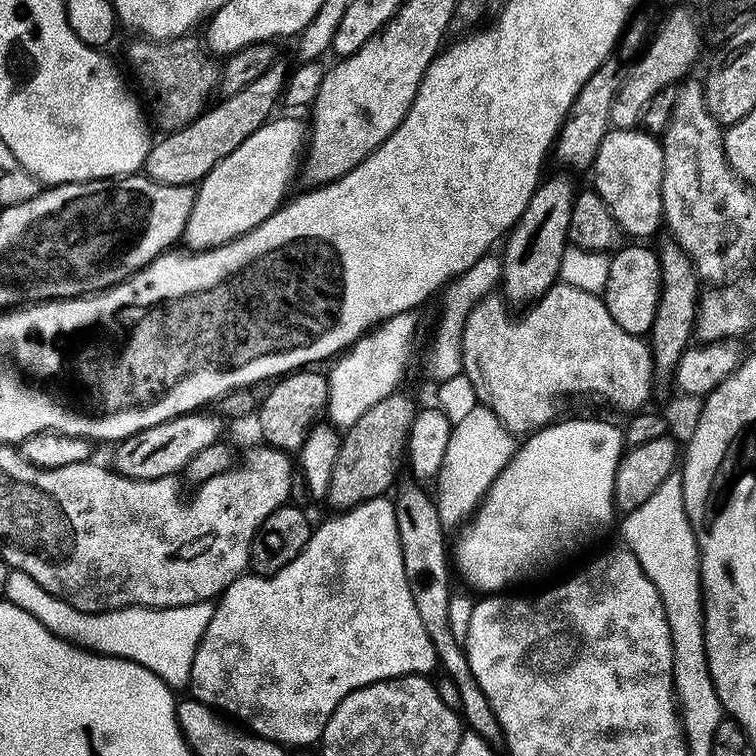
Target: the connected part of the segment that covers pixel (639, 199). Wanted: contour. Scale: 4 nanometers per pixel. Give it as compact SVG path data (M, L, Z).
M612 128L608 133L602 138L602 146L598 146L598 154L594 158L590 169L590 175L592 175L592 180L594 183L594 190L599 194L600 197L606 202L606 206L614 214L614 218L618 222L621 233L627 234L628 232L632 235L632 238L642 238L638 236L652 236L656 231L661 230L662 221L664 218L663 212L663 194L662 194L662 184L663 184L663 146L661 141L657 139L655 135L651 132L645 130L637 130L636 128Z

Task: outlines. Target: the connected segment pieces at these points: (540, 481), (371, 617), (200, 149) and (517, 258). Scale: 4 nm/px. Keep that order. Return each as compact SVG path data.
M557 419L555 422L547 424L545 428L540 428L527 437L528 440L519 445L508 464L502 469L501 473L494 478L493 484L485 494L481 503L477 506L470 519L463 525L459 533L460 541L454 548L454 564L460 567L460 572L464 575L464 580L472 588L477 588L480 594L500 594L511 584L516 584L519 580L524 580L527 576L535 574L539 568L544 568L547 564L555 562L559 556L564 556L567 552L572 552L575 548L580 548L583 544L588 544L591 540L596 540L612 524L612 512L614 513L614 478L616 477L616 468L620 465L620 457L626 451L624 443L624 433L621 425L611 424L608 420L563 420Z
M384 496L362 501L360 505L337 511L329 520L315 525L312 537L307 546L282 570L273 576L257 576L245 574L237 578L227 590L215 601L210 626L206 626L206 634L202 634L202 642L194 654L194 662L190 670L190 692L203 704L239 722L247 731L273 740L276 744L291 746L293 749L304 748L307 744L319 745L320 735L326 730L326 722L330 722L330 714L354 690L362 686L370 686L374 682L393 680L399 676L428 676L438 668L434 644L430 642L430 634L422 626L421 615L415 604L412 588L406 578L406 567L403 565L403 546L399 540L399 528L396 521L396 505Z
M275 62L260 78L238 90L232 97L221 99L220 104L213 103L205 107L200 116L186 126L171 129L161 140L159 137L153 143L150 154L146 154L143 175L167 188L183 184L199 185L204 176L210 174L210 170L214 170L214 166L218 166L222 158L226 158L226 154L234 154L234 150L238 150L238 146L242 146L242 142L246 142L246 138L250 138L254 130L273 119L277 111L276 104L278 108L289 75L289 65Z
M564 176L541 181L526 210L505 237L501 251L500 290L507 303L527 306L557 283L562 258L568 247L570 214L573 212L576 186Z

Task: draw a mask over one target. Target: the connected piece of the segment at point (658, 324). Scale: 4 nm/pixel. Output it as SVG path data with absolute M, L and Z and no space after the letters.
M667 242L658 248L660 260L660 300L657 302L656 317L653 320L650 331L650 347L652 350L652 363L657 369L675 369L676 363L680 361L682 354L690 346L688 340L694 336L694 329L698 324L698 301L702 295L702 281L697 275L691 258L675 242Z

